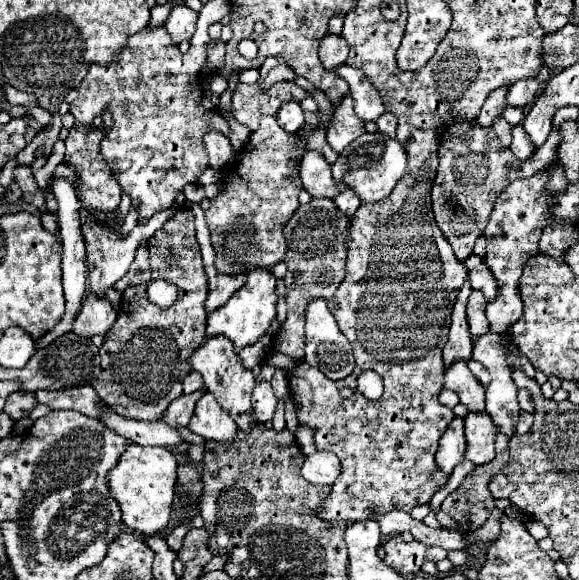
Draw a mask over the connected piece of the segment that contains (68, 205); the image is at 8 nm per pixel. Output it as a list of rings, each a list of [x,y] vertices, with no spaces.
[[[53,176],[51,180],[51,190],[59,202],[59,212],[57,212],[57,218],[59,218],[59,236],[61,236],[61,244],[63,244],[63,290],[65,290],[65,302],[67,302],[67,310],[65,310],[65,316],[63,320],[57,324],[57,328],[53,328],[51,332],[47,332],[39,342],[37,346],[43,348],[47,344],[51,344],[57,336],[69,332],[73,328],[73,320],[77,316],[77,310],[81,306],[81,300],[87,292],[87,268],[85,268],[85,240],[83,240],[83,234],[81,234],[81,214],[79,214],[79,200],[77,200],[77,192],[73,188],[73,184],[69,184],[69,180],[61,180],[57,176]]]

